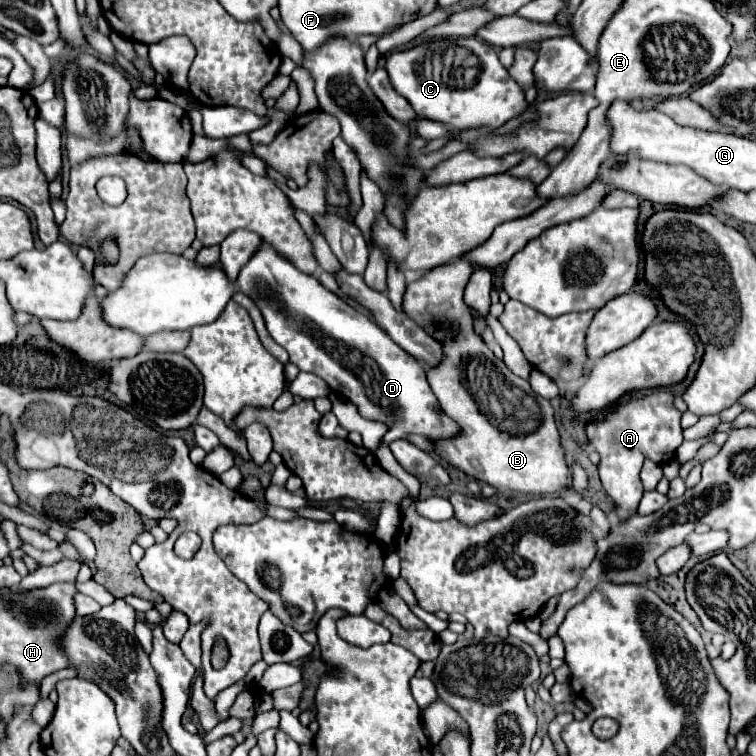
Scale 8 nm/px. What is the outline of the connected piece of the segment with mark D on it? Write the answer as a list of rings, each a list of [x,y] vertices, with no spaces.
[[[265,243],[251,257],[251,261],[241,269],[237,283],[239,283],[239,289],[257,303],[257,307],[261,309],[265,317],[271,337],[289,353],[291,363],[295,363],[301,371],[319,375],[335,395],[347,397],[351,403],[355,403],[359,415],[365,415],[367,419],[381,421],[387,425],[387,433],[380,445],[387,445],[385,439],[389,439],[391,443],[395,439],[401,439],[413,433],[433,441],[453,439],[461,433],[461,427],[457,427],[457,423],[451,421],[441,411],[437,397],[433,395],[427,383],[425,367],[417,363],[417,359],[401,351],[401,347],[397,347],[397,343],[393,343],[393,339],[389,339],[389,335],[385,335],[381,327],[369,321],[361,311],[355,311],[335,293],[327,291],[315,277],[301,273],[287,259],[281,259],[277,251],[269,247],[269,243]]]

